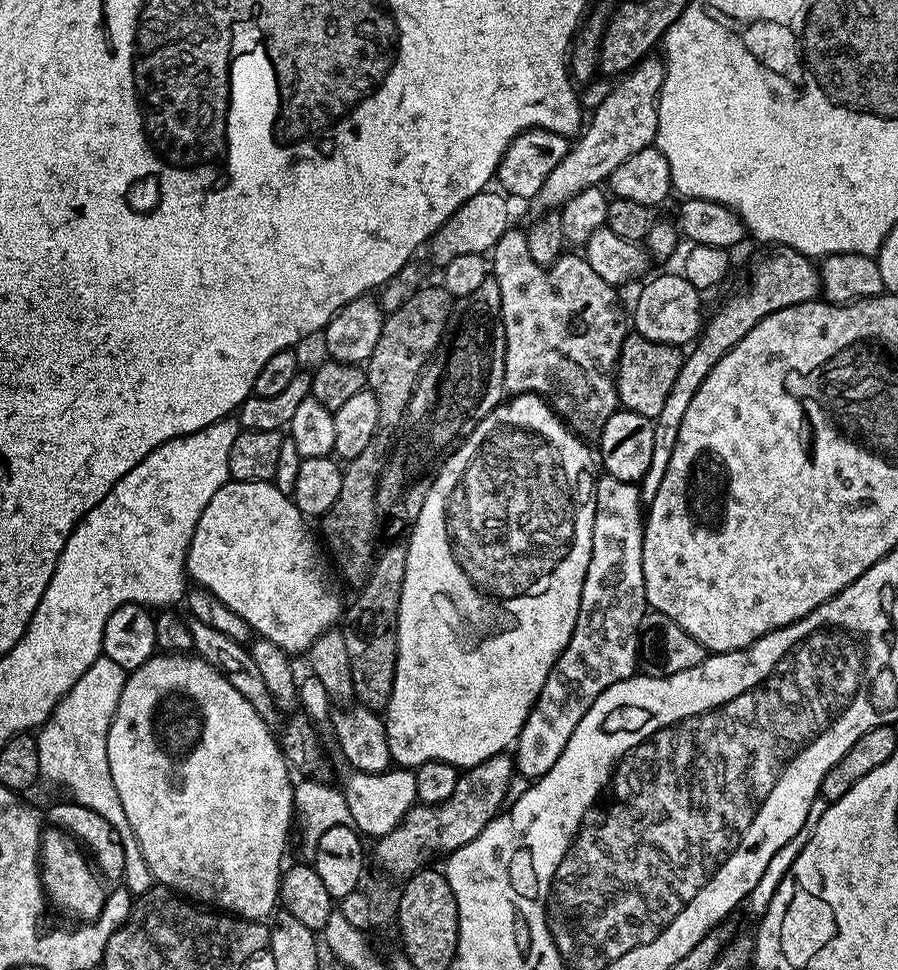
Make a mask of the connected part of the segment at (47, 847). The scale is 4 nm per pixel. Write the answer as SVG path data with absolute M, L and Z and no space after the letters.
M52 828L43 835L41 839L41 884L44 887L45 897L47 901L52 903L68 913L72 914L79 921L87 922L89 920L99 919L101 917L100 912L104 908L104 902L106 903L106 890L102 888L103 883L97 874L97 871L93 868L91 861L87 858L87 855L77 846L77 843L68 834Z

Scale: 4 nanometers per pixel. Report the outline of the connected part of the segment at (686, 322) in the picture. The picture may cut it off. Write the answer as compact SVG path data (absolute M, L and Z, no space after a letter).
M668 272L665 276L656 276L641 290L636 305L630 308L631 327L632 324L636 327L633 328L635 335L648 338L650 342L677 346L691 345L702 329L700 298L702 292L695 289L684 275Z

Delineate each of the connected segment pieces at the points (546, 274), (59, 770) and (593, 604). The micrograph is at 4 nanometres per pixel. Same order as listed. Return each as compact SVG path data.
M512 226L502 234L496 245L490 251L490 272L496 277L498 290L502 290L502 326L504 327L504 391L508 394L531 394L544 397L547 403L552 405L552 411L564 421L567 427L571 428L577 436L581 438L599 437L602 426L606 426L606 418L613 416L618 411L618 401L616 398L616 378L613 373L616 370L616 363L620 357L620 347L626 335L626 308L620 305L620 300L616 297L617 289L613 285L602 282L594 270L584 261L583 255L568 256L562 254L550 265L539 264L530 258L528 249L528 237L523 231L519 232L516 226Z
M101 654L94 666L90 666L90 670L86 670L74 686L70 686L52 712L52 717L40 725L35 738L41 777L72 792L70 796L75 803L102 814L118 832L125 859L122 884L133 897L138 897L152 889L154 881L150 866L146 866L146 858L142 858L142 846L138 846L138 838L134 838L134 830L126 818L126 810L122 810L122 798L118 798L118 790L114 790L114 778L110 778L110 758L106 754L110 722L114 718L114 710L118 710L118 698L122 698L122 686L126 681L128 673L124 668Z
M620 484L620 492L597 491L592 557L580 595L578 622L566 650L546 678L514 745L514 768L529 778L547 774L558 762L574 726L582 722L586 710L610 686L628 680L638 668L640 623L646 615L642 578L642 542L645 509L636 484Z

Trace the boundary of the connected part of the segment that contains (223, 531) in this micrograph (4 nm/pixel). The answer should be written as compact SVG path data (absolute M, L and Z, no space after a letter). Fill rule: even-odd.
M229 479L218 494L210 498L206 510L202 510L202 518L198 518L194 538L190 538L188 547L187 579L214 594L218 602L230 606L230 610L246 621L259 639L274 642L274 646L289 654L307 653L308 647L342 616L342 604L340 608L335 590L328 585L328 572L320 557L321 545L314 532L312 537L308 524L291 495L283 493L272 482Z

